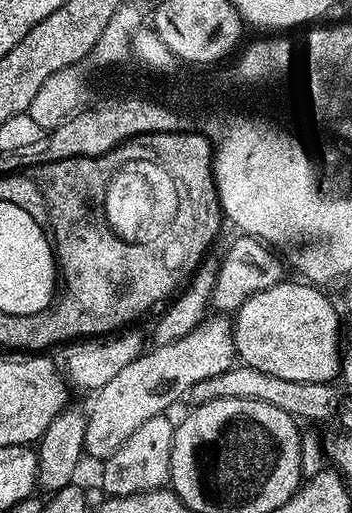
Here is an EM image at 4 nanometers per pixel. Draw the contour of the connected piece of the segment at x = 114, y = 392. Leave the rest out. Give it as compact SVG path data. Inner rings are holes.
M211 315L200 322L199 326L189 335L185 335L176 341L170 341L164 345L155 345L142 356L133 359L129 367L121 367L121 372L113 375L105 387L94 390L91 406L86 406L87 422L85 423L85 443L83 444L84 454L88 458L96 457L99 463L107 460L145 423L154 417L162 417L168 412L167 408L178 399L179 396L190 394L191 388L205 379L213 379L225 371L229 371L236 364L237 354L235 351L235 326L232 318L227 315Z

